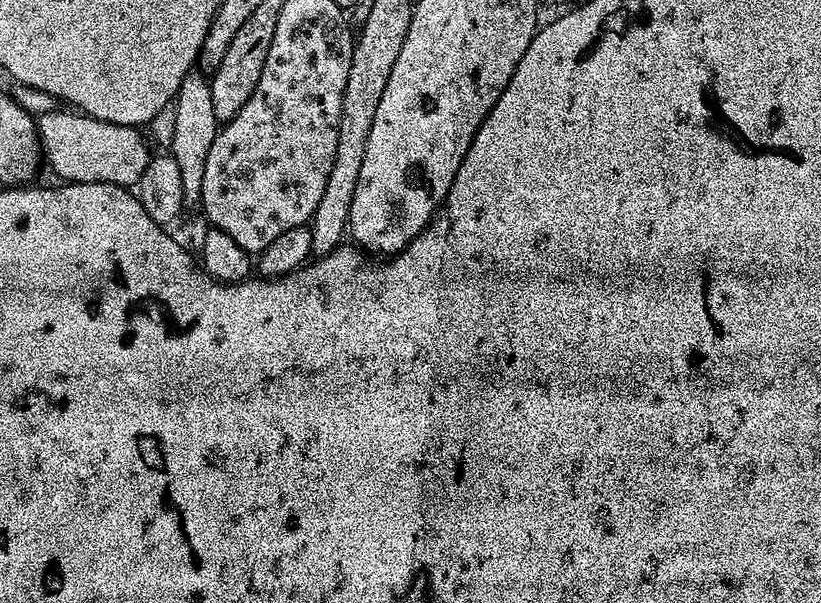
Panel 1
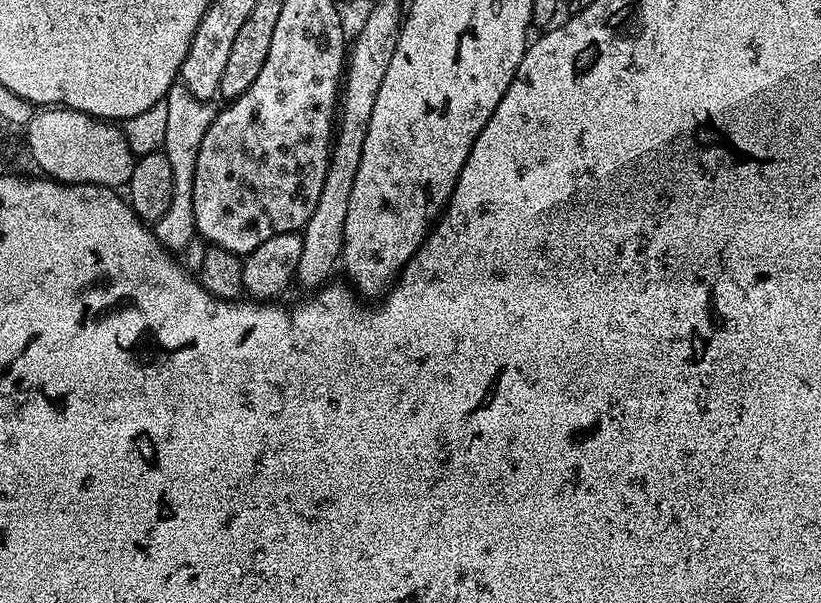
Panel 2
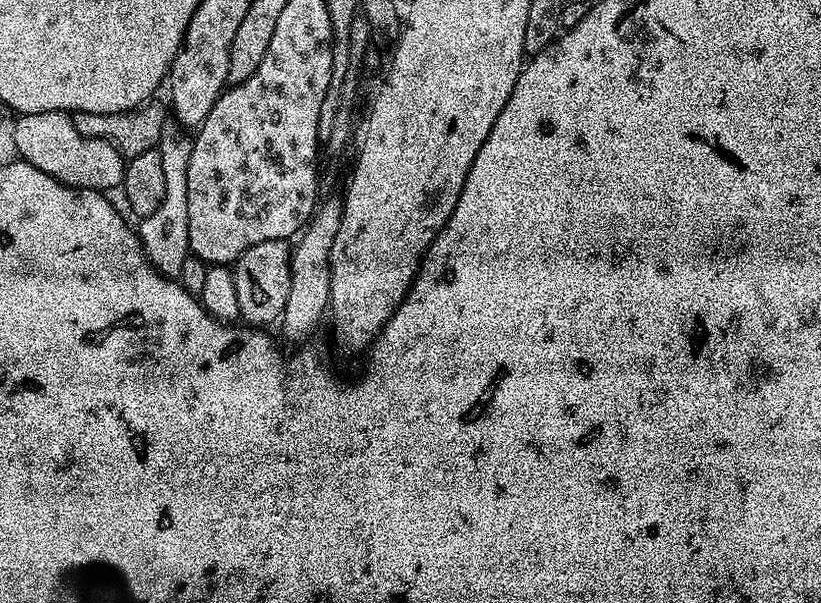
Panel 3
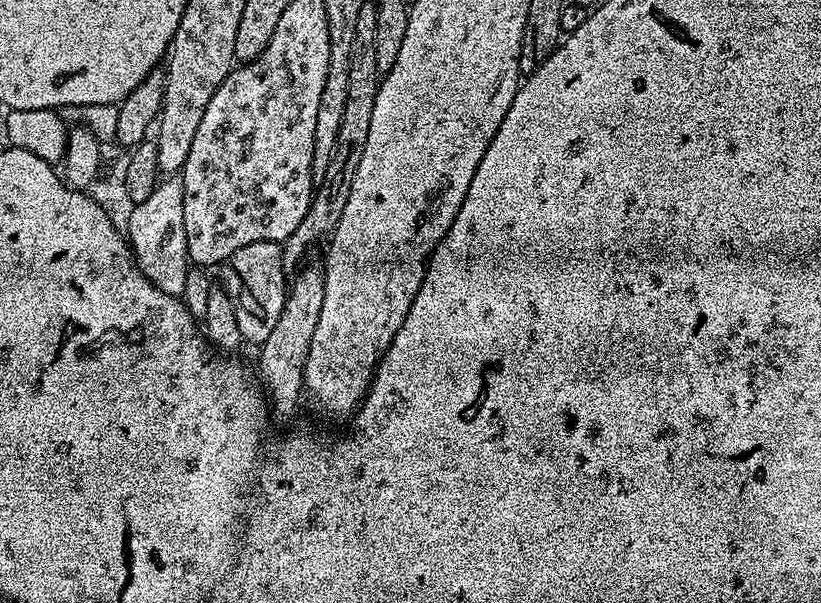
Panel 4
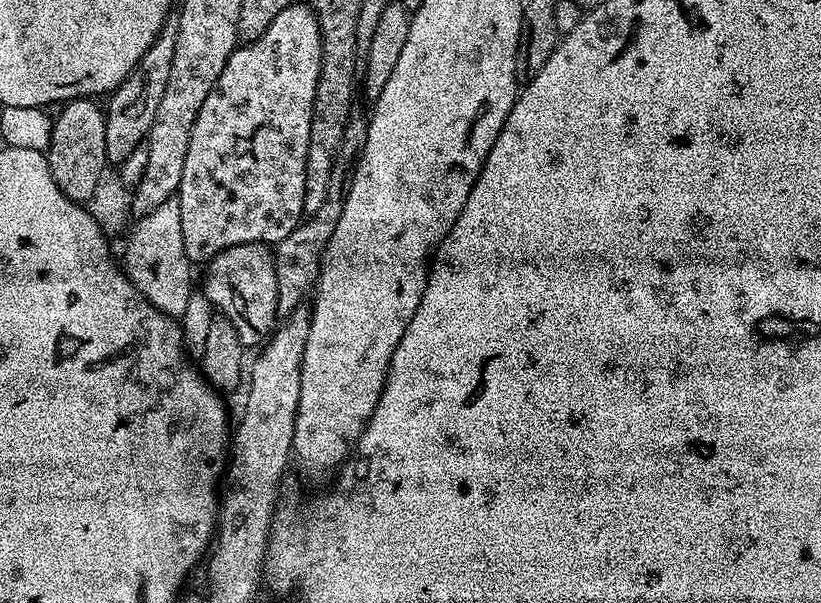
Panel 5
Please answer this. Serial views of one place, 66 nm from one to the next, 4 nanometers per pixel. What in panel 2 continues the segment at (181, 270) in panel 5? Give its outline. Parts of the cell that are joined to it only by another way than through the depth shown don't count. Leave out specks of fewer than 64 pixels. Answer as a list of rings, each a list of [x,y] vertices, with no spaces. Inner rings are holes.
[[[177,82],[172,85],[164,97],[167,105],[166,138],[162,151],[170,160],[170,171],[173,175],[173,197],[170,198],[170,206],[166,214],[162,214],[154,224],[156,240],[163,248],[169,250],[182,250],[187,246],[192,237],[197,235],[194,222],[194,162],[198,158],[198,146],[202,146],[202,138],[206,130],[212,124],[217,109],[211,103],[194,98],[190,90]]]

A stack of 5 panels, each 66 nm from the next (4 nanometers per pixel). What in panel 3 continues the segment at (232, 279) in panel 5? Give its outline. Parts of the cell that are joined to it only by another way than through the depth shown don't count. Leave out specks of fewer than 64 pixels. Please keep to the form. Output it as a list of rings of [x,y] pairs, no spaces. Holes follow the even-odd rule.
[[[271,240],[258,242],[234,262],[234,273],[237,284],[237,304],[240,315],[249,325],[275,325],[284,313],[286,298],[290,295],[290,262],[293,245],[288,240]]]

